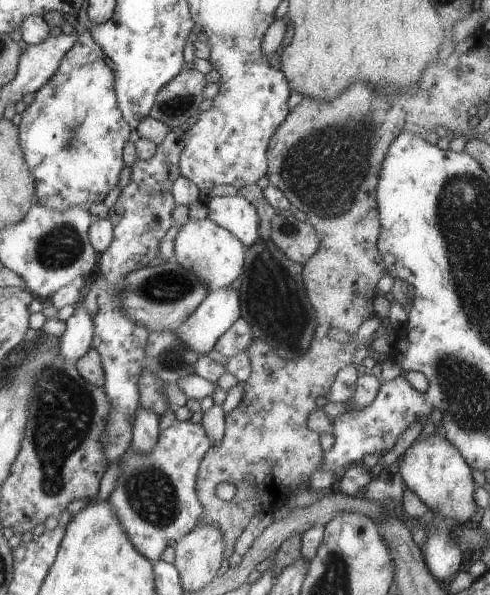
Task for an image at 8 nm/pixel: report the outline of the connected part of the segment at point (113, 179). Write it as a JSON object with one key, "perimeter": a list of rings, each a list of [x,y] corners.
{"perimeter":[[[75,16],[69,18],[69,20],[73,26],[73,31],[76,32],[78,37],[76,37],[73,46],[64,52],[54,75],[52,75],[46,83],[43,83],[42,87],[34,93],[32,101],[26,105],[26,108],[24,108],[20,114],[20,123],[17,125],[19,128],[20,151],[23,153],[24,163],[26,163],[35,179],[34,200],[40,203],[40,205],[52,209],[52,211],[64,211],[69,207],[83,207],[88,210],[89,205],[92,203],[102,202],[108,191],[110,191],[118,181],[118,174],[123,166],[122,147],[124,147],[124,143],[126,143],[128,139],[128,133],[130,133],[131,130],[130,127],[128,127],[128,123],[123,120],[122,114],[118,109],[114,93],[114,75],[112,75],[112,71],[104,63],[104,52],[92,41],[92,37],[90,37],[90,33],[88,33],[88,28],[84,27],[82,23],[78,23],[78,21],[75,20]]]}

